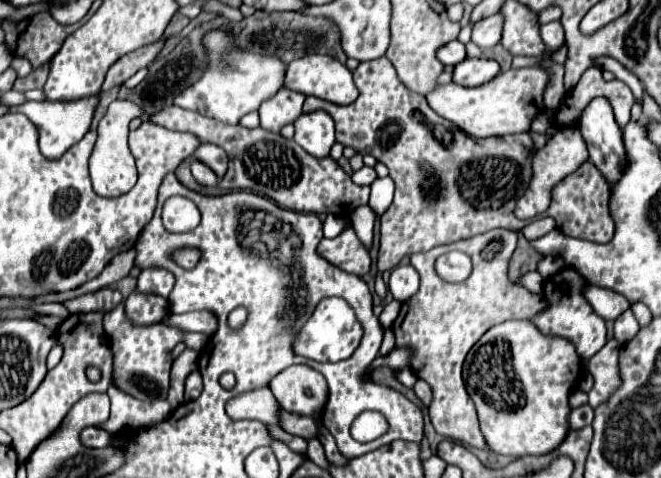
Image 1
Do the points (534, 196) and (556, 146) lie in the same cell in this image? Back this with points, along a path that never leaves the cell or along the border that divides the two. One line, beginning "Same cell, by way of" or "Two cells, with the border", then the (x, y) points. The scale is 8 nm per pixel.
Same cell, by way of (547, 169)

